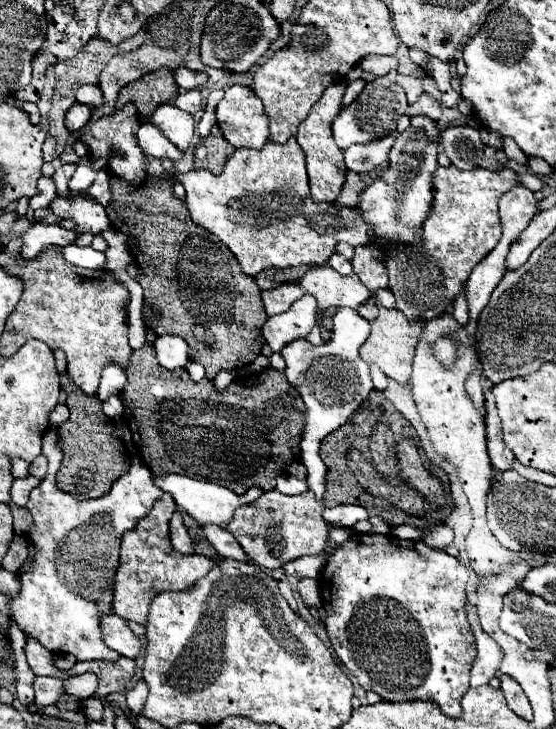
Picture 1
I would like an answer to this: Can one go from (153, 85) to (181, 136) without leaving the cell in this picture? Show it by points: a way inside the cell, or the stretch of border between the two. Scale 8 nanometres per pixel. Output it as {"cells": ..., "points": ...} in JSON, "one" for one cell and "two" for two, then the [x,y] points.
{"cells":"two","points":[[149,120],[150,116],[153,116],[153,113],[157,110],[157,107],[160,107],[162,104],[167,103],[169,103],[169,105],[175,104]]}

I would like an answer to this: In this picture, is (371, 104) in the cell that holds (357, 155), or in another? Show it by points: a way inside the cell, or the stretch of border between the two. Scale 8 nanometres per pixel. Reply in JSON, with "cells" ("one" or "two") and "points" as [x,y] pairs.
{"cells":"two","points":[[344,150],[354,144],[370,143],[375,139],[386,137],[397,129],[399,118],[406,114]]}

